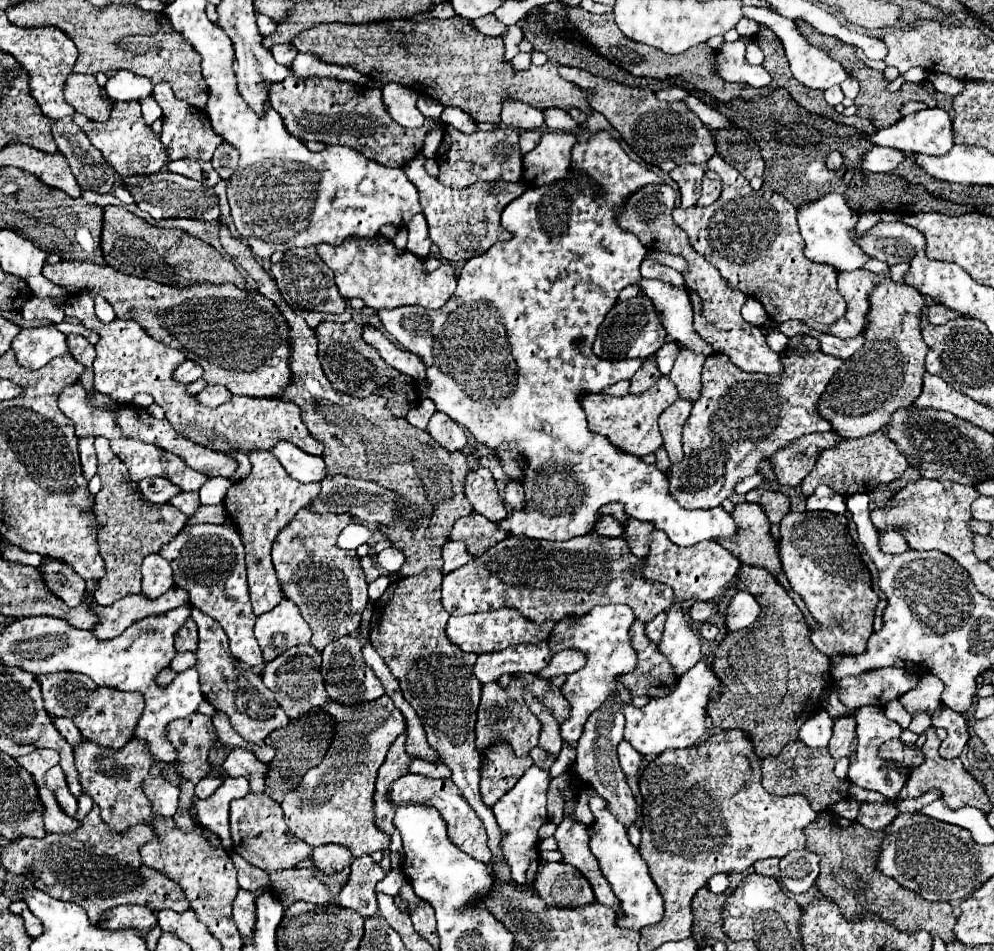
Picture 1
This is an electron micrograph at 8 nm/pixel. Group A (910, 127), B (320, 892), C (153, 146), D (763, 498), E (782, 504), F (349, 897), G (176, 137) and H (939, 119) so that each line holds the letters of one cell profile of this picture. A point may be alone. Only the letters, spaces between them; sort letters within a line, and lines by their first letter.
A H
B
C
D E
F
G

